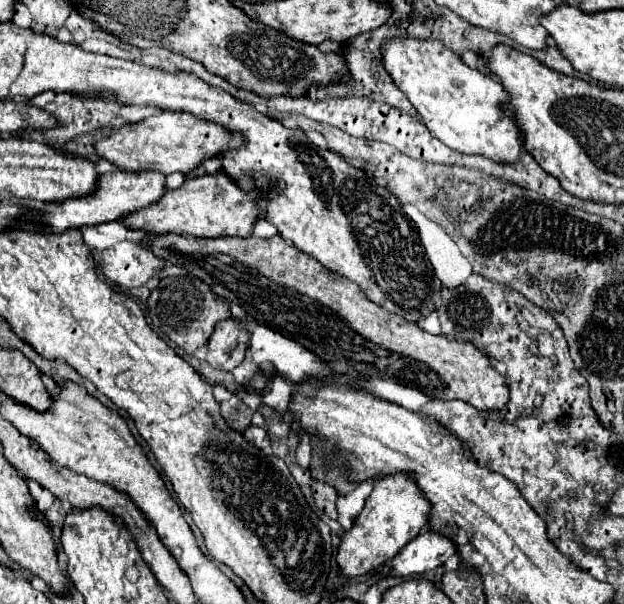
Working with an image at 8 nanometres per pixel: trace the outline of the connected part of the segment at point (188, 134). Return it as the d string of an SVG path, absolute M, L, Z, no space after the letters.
M165 111L159 117L149 117L141 123L115 129L111 137L97 141L95 151L99 157L115 163L123 171L157 171L163 175L181 171L189 175L205 159L227 153L227 149L239 149L239 145L243 145L243 137L239 137L239 133L227 133L227 129L223 129L221 125L195 119L191 113Z

